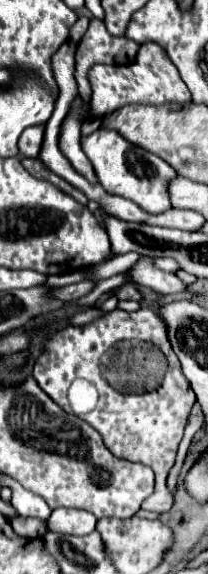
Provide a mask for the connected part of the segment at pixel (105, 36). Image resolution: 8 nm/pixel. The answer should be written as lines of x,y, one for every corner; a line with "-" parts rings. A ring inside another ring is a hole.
93,17
75,54
75,79
79,96
84,101
90,100
92,89
87,73
94,64
129,65
135,60
138,50
139,43
127,37
113,37
105,29
105,23

